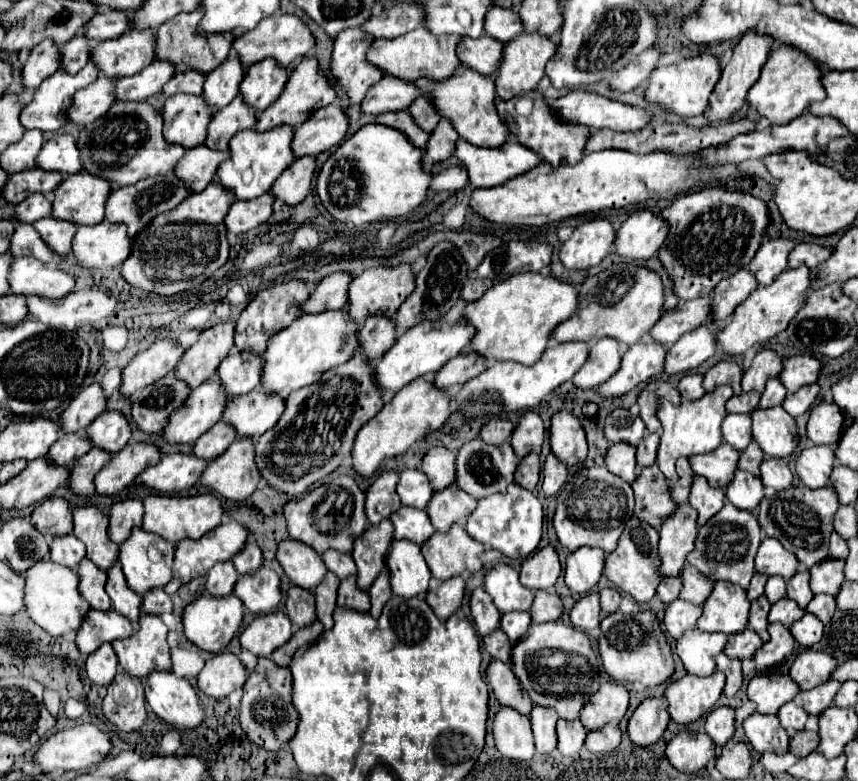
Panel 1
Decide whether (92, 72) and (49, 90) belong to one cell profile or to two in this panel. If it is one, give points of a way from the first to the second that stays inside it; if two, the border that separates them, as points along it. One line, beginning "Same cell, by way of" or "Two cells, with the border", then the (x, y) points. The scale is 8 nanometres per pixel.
Same cell, by way of (68, 82), (57, 82)

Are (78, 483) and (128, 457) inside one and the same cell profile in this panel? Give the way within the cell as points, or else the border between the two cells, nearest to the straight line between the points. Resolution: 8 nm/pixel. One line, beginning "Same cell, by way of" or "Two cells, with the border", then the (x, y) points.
Two cells, with the border (96, 495), (96, 488), (94, 483), (95, 476), (100, 472), (100, 469), (104, 468), (104, 465), (108, 464), (108, 461), (111, 461), (112, 455)

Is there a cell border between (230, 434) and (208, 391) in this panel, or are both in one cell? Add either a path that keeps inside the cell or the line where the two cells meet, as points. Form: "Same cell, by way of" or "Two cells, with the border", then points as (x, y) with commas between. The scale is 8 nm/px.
Two cells, with the border (194, 445), (205, 432), (208, 432), (222, 419)

